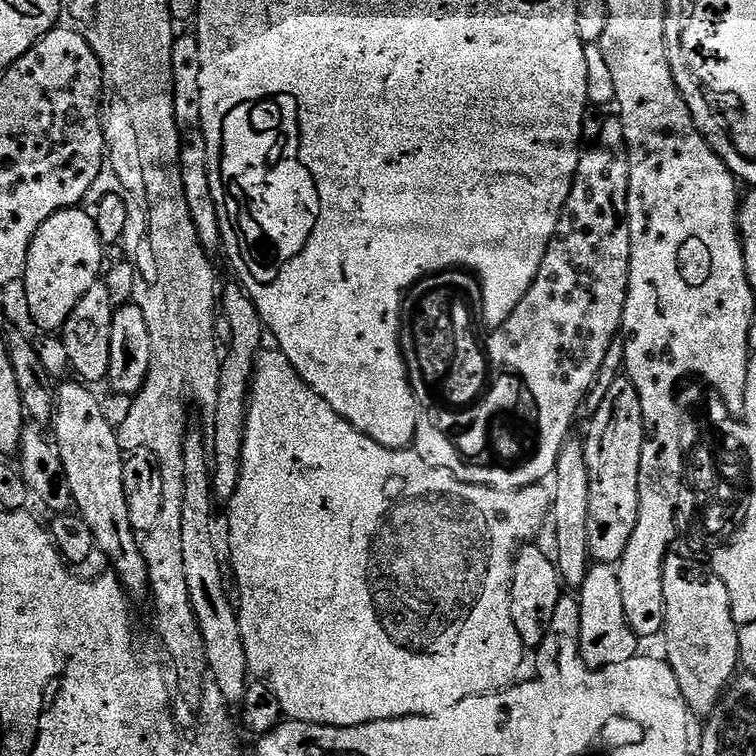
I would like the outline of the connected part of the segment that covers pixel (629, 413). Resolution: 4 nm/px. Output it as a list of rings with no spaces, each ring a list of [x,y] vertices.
[[[620,376],[607,388],[583,441],[589,472],[588,542],[590,558],[595,563],[619,563],[634,532],[644,438],[640,396],[629,378]]]

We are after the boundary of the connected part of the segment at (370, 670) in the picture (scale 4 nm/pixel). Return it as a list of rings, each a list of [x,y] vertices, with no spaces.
[[[261,351],[256,358],[244,427],[240,477],[236,492],[226,504],[228,548],[232,551],[232,572],[236,575],[234,592],[238,597],[242,646],[246,646],[249,673],[274,690],[280,711],[288,720],[347,729],[379,720],[437,716],[466,698],[487,696],[509,687],[521,675],[526,660],[526,649],[512,617],[512,563],[517,552],[535,541],[532,539],[543,530],[544,523],[549,523],[553,493],[544,484],[531,484],[518,490],[467,484],[452,472],[430,466],[415,450],[397,450],[374,442],[349,420],[342,419],[309,388],[283,352],[271,351]]]

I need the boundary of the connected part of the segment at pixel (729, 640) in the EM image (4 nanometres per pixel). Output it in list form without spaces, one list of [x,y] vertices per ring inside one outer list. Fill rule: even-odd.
[[[668,554],[664,559],[662,590],[665,591],[662,636],[668,639],[668,666],[677,676],[678,686],[681,687],[689,711],[692,714],[711,714],[721,696],[728,691],[740,664],[738,625],[731,614],[730,594],[727,593],[722,578],[716,576],[705,565],[703,568],[684,556],[674,554]]]

